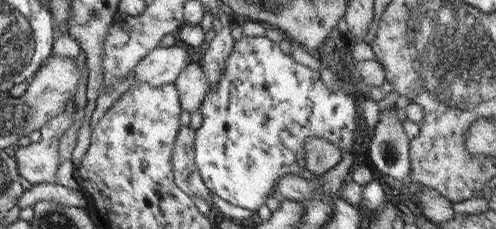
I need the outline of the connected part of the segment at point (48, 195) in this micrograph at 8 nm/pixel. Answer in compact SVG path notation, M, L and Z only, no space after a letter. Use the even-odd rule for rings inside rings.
M39 183L32 185L31 188L23 190L18 196L17 206L19 209L24 209L28 205L33 205L37 201L53 201L58 205L86 208L87 200L83 196L83 192L79 189L71 189L59 184Z

